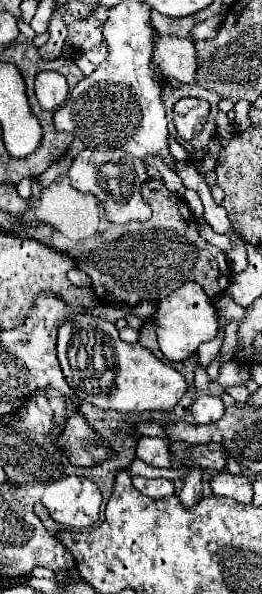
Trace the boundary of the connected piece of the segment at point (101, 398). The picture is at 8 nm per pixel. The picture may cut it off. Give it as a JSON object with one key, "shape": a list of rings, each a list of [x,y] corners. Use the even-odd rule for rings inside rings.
{"shape":[[[77,314],[73,320],[59,326],[57,356],[67,384],[79,400],[85,400],[101,410],[115,412],[145,412],[171,410],[187,390],[185,378],[161,362],[149,348],[127,344],[119,338],[115,322],[97,316],[97,328],[81,328],[79,320],[95,318],[93,314]]]}

